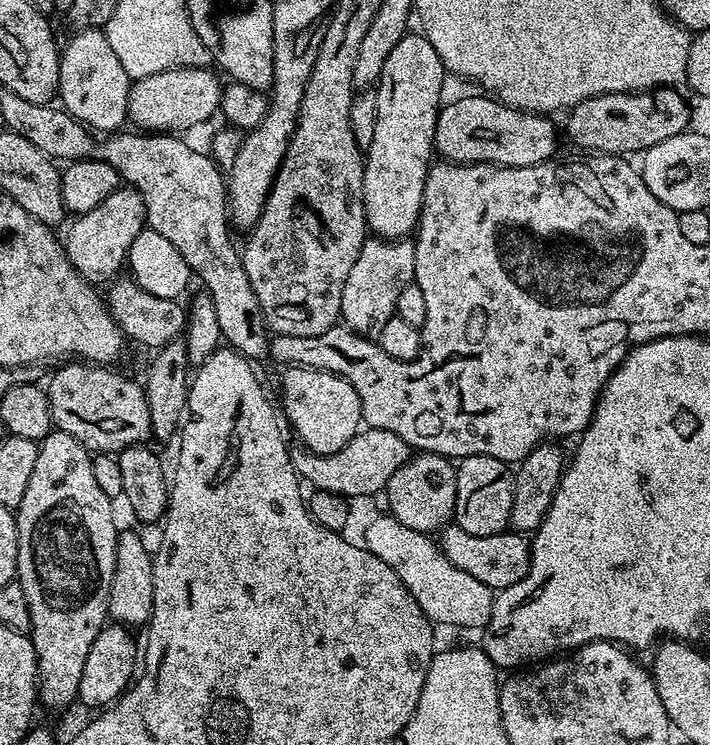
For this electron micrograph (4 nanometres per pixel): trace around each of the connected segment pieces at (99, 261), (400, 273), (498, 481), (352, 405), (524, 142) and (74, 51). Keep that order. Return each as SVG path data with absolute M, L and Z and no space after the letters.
M121 186L106 198L102 198L102 202L98 202L98 206L94 206L94 210L79 213L73 220L76 221L72 225L70 225L71 223L67 225L67 228L69 227L68 237L63 237L62 240L64 253L70 258L70 262L78 270L78 274L82 274L89 284L100 286L103 280L111 281L117 275L115 272L119 268L125 267L128 251L134 238L138 238L138 234L146 227L142 194L134 187Z
M369 238L362 250L358 250L358 262L350 269L350 274L342 286L342 306L340 320L351 332L361 338L379 337L382 326L396 315L398 294L416 279L414 270L415 243L411 239L386 240Z
M466 456L455 465L456 469L456 515L454 522L471 536L489 536L505 531L512 523L512 503L516 493L514 472L509 465L489 456Z
M288 366L283 372L282 416L286 424L288 419L289 426L296 431L300 439L297 441L309 452L317 452L320 456L342 450L342 446L346 446L346 442L350 442L350 438L354 438L362 428L360 399L354 386L332 372L317 368Z
M488 94L464 96L453 104L445 103L436 116L436 147L445 161L450 164L494 164L497 168L517 168L518 166L538 166L551 161L556 152L556 128L549 117L534 112L523 112L501 104Z
M85 28L75 33L76 37L63 45L60 57L60 86L58 100L65 112L76 117L88 129L96 134L109 134L125 127L128 120L128 90L130 77L122 70L122 62L118 62L118 54L110 50L107 35L99 28Z

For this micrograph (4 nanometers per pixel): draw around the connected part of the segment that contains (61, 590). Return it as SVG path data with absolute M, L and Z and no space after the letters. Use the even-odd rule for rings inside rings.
M53 430L49 436L39 441L38 462L34 462L34 474L30 474L30 483L26 485L26 494L16 509L16 529L18 530L18 562L16 563L16 580L22 586L22 594L26 594L26 602L30 606L30 622L32 630L30 639L36 651L36 670L38 673L38 700L41 705L48 708L64 708L71 700L77 699L82 678L82 666L86 666L86 658L90 654L90 646L94 646L94 638L106 627L108 615L108 595L110 594L110 582L116 573L116 516L112 513L113 497L102 494L98 482L94 482L94 470L92 469L92 456L87 448L78 442L78 438L70 438L70 434L59 430Z

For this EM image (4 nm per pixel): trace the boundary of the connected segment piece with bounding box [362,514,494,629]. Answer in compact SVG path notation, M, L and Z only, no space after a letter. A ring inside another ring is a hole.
M390 514L376 516L364 528L363 547L370 554L382 558L394 574L410 590L414 602L428 619L440 624L453 624L456 628L484 628L492 622L493 589L487 588L478 578L470 578L466 570L458 570L444 557L437 541L431 535L402 526ZM440 623L440 624L439 624Z

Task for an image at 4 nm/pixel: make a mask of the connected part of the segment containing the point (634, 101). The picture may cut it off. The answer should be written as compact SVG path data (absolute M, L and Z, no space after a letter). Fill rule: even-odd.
M653 88L647 92L611 92L583 100L572 107L567 113L568 136L578 147L589 148L589 153L592 154L640 154L645 148L666 142L666 138L674 138L689 131L691 110L689 98L684 97L676 88Z

